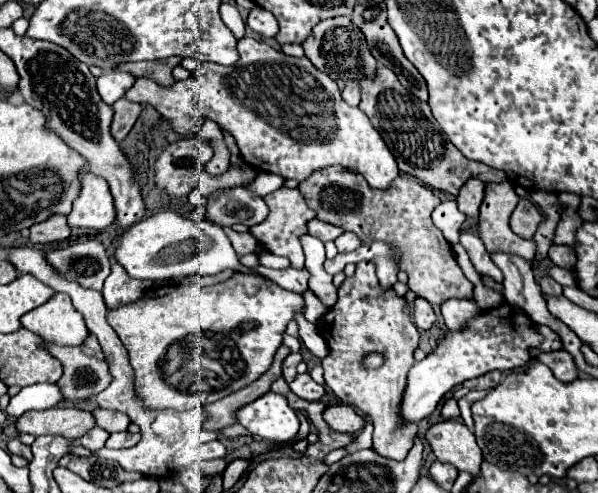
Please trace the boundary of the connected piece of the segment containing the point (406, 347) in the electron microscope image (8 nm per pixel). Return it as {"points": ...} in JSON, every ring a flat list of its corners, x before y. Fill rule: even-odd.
{"points":[[362,261,356,265,356,273,354,277,346,279,340,289,338,289,338,301,334,307,330,307,320,319,318,319,318,331,320,335,326,339,330,353,322,359,322,367,324,367,324,381,326,385,336,393,336,397,346,403,352,405,356,409,360,409,364,415,368,415,374,421,374,445,372,449,384,457,390,459,404,459,408,453,408,449,412,447,412,439,418,433,418,427,404,427,404,431,396,433,396,425,400,425,400,415,398,415,398,407,400,407,400,395,404,393,406,387,406,375,410,371,410,367,414,365,414,357,412,353,418,347,418,327,414,325,408,305,402,297,398,297,392,289,388,291,380,291,378,287,378,279,374,273,374,265,370,261],[368,351,380,351,382,355,386,355,386,367,380,369,364,369,360,367,360,359,362,355,366,355]]}

